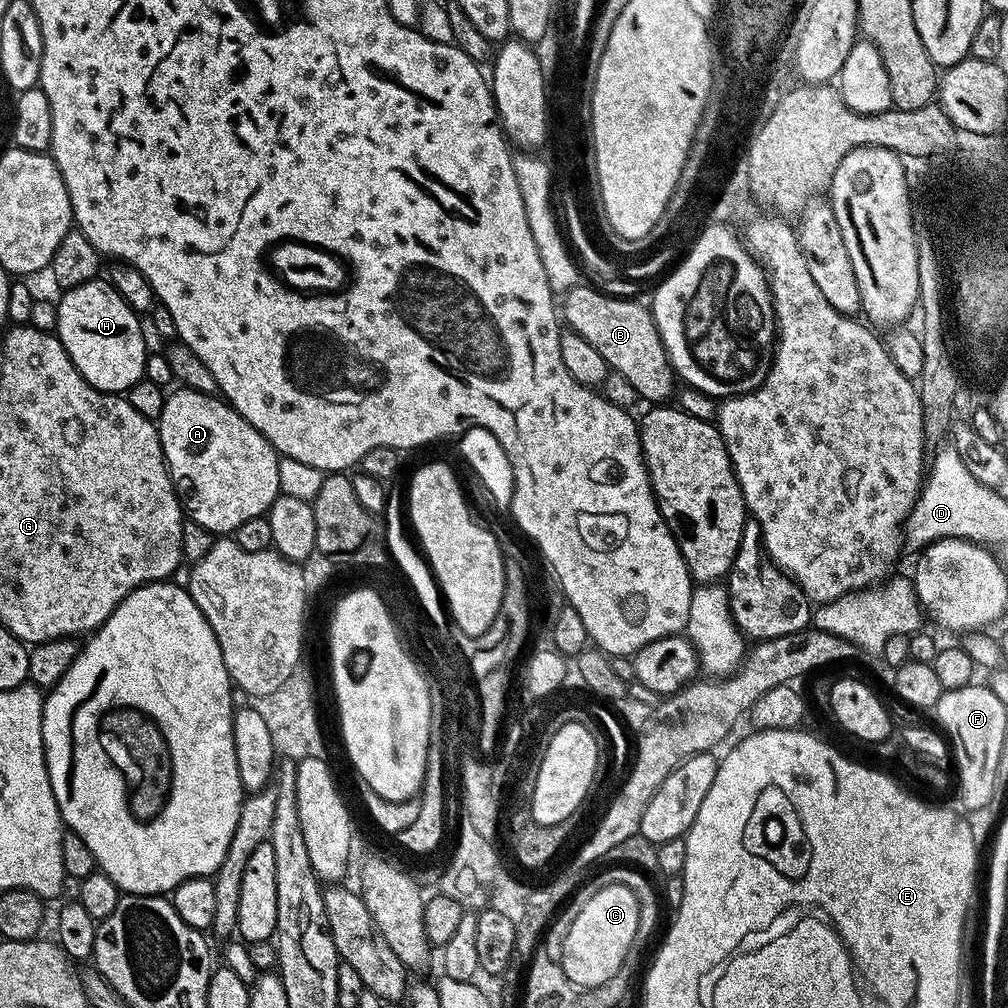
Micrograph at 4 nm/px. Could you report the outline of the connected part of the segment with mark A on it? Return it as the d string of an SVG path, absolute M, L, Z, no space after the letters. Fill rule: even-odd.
M177 387L177 392L169 391L164 398L164 409L158 421L158 431L160 433L160 445L164 451L164 461L168 463L168 472L172 476L172 485L176 487L176 491L182 501L182 507L186 513L187 519L197 524L198 527L205 528L211 534L232 534L236 529L246 523L248 519L263 517L267 513L268 508L276 501L277 496L281 495L279 484L279 466L281 457L273 448L261 432L254 430L254 426L250 426L250 422L246 422L246 418L242 418L242 414L238 414L231 404L225 402L219 395L208 395L202 392L196 392L192 388Z

